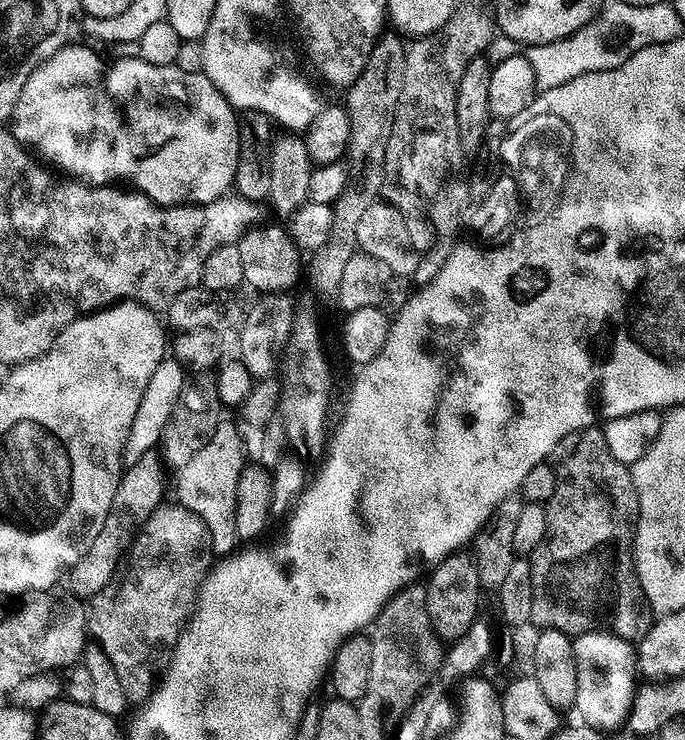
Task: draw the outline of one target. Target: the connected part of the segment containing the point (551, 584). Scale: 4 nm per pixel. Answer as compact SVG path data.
M593 426L579 433L578 446L574 446L574 454L570 454L570 458L566 458L556 468L554 494L548 499L547 504L544 505L544 513L546 514L546 534L542 538L542 542L538 542L536 549L527 557L528 565L530 566L530 618L532 619L532 624L537 629L549 628L550 630L561 631L562 634L573 638L587 632L612 632L623 640L639 642L643 639L654 623L654 616L649 609L648 600L644 597L642 586L638 582L636 559L632 556L636 538L636 520L640 517L638 494L634 490L634 482L632 481L629 465L618 462L618 458L614 458L614 454L610 454L610 449L606 446L603 427Z

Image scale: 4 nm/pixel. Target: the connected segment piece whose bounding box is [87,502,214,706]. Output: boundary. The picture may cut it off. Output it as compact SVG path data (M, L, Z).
M178 502L168 503L161 503L154 514L146 518L132 539L132 544L126 549L114 578L110 578L110 582L106 582L98 594L91 596L87 609L88 631L114 662L118 682L122 682L122 690L126 690L126 698L132 706L143 704L152 695L152 689L156 687L158 677L172 655L172 647L178 642L180 631L192 615L192 605L196 602L202 582L208 577L214 563L212 539L208 537L202 518Z

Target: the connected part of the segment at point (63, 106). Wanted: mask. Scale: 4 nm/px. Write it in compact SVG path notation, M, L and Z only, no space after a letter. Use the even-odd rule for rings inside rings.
M73 42L68 47L58 50L58 54L54 54L48 60L44 60L39 66L38 70L34 70L34 74L30 74L30 78L26 78L26 86L22 86L22 94L18 94L18 106L14 106L14 114L10 121L10 131L19 144L23 144L25 148L31 150L37 157L43 158L49 165L57 164L61 173L67 174L69 177L75 178L86 184L94 184L97 186L112 186L117 182L124 182L120 180L129 180L133 189L139 190L148 196L156 204L208 204L211 200L217 200L219 196L225 195L233 187L236 179L236 167L238 166L238 138L240 137L240 126L238 123L237 109L233 108L228 100L216 89L212 83L208 81L208 77L203 74L186 74L181 68L177 68L175 64L170 66L150 66L150 62L142 59L122 60L119 58L111 61L113 64L109 66L104 72L104 60L96 52L91 52L88 48L83 48L80 42Z

